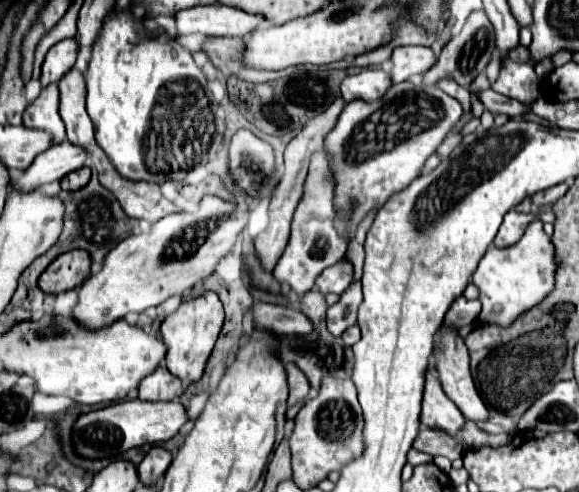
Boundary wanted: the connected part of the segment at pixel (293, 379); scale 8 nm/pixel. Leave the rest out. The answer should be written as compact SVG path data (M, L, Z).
M288 363L286 365L286 373L288 373L288 383L290 383L290 397L288 397L288 405L296 405L298 401L306 399L308 397L308 391L310 391L310 383L306 379L306 375L296 369L294 363Z

